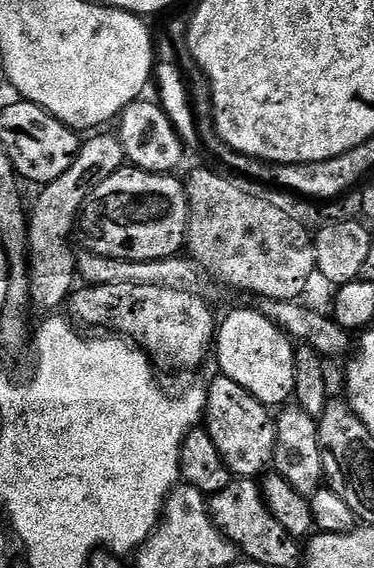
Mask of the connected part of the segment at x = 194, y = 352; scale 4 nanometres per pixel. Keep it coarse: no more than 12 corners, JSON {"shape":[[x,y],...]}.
{"shape":[[83,285],[79,327],[134,343],[162,370],[194,370],[216,342],[198,294]]}

